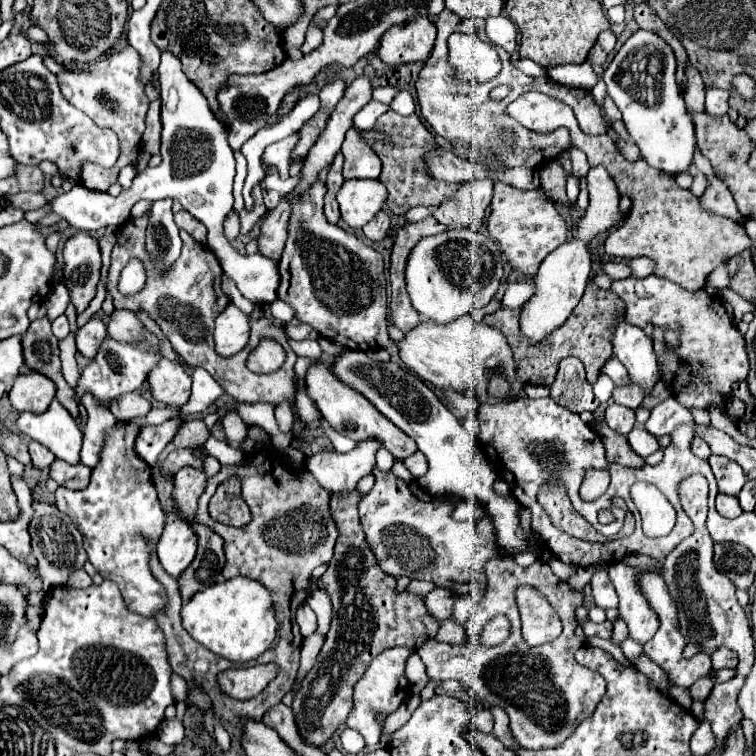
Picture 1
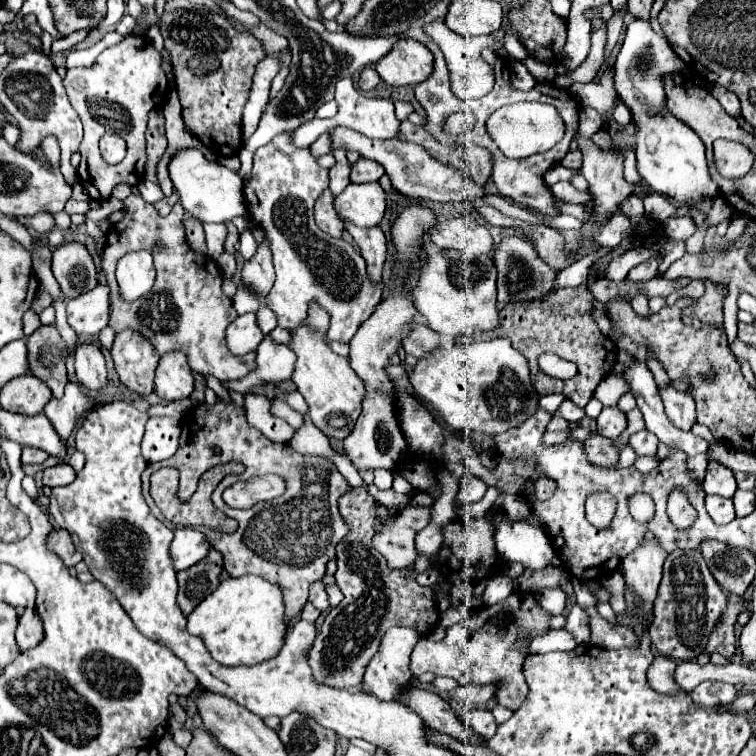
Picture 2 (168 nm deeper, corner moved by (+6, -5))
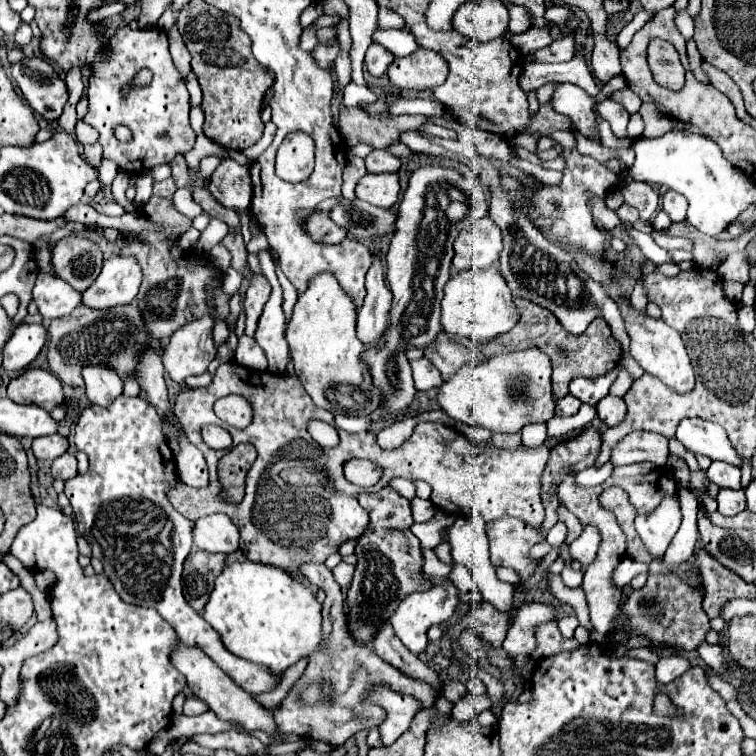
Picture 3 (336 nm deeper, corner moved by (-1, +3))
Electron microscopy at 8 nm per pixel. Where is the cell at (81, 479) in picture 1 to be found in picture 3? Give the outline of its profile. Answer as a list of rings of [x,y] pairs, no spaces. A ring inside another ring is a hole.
[[[63,453],[61,457],[57,457],[53,463],[51,463],[51,473],[55,479],[71,479],[77,475],[77,459],[73,453]]]

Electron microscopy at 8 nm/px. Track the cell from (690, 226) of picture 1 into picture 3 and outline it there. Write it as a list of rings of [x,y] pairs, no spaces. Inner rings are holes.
[[[635,113],[635,115],[631,115],[629,127],[627,127],[627,137],[629,139],[635,139],[635,137],[641,135],[641,131],[643,131],[643,119],[641,119],[639,113]]]

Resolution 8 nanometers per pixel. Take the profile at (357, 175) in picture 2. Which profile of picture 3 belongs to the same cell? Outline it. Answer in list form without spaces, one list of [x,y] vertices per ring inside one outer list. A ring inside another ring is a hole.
[[[371,151],[365,157],[365,167],[367,173],[393,173],[401,167],[401,161],[389,151]]]

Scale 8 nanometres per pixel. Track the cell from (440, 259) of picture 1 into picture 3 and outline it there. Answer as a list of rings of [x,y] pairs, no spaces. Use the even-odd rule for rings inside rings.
[[[495,267],[483,271],[465,269],[463,273],[453,275],[445,285],[441,309],[441,325],[449,335],[469,337],[477,343],[485,343],[507,333],[519,319],[519,311],[513,303],[511,291]]]

